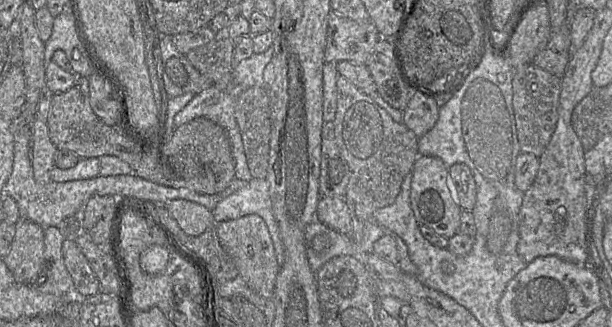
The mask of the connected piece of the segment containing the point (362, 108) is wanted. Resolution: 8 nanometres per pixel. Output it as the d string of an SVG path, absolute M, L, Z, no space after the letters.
M339 75L336 83L337 109L333 120L335 138L351 172L344 199L352 220L351 238L360 242L364 225L371 221L373 213L391 205L398 196L405 176L411 172L419 156L419 138L403 123L395 122L347 78Z

